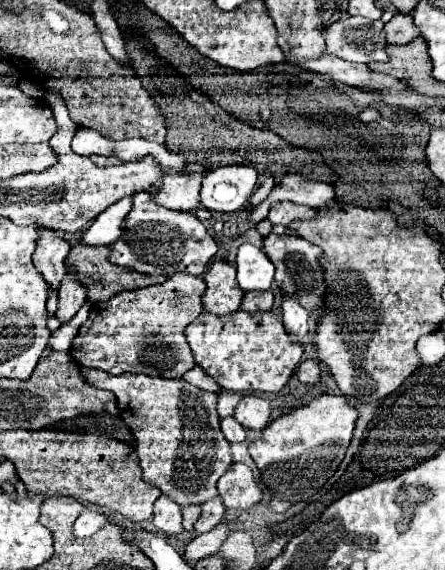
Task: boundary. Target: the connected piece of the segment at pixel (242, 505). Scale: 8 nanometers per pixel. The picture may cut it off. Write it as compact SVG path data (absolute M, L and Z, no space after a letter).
M234 463L218 481L218 493L226 507L248 511L262 499L262 489L252 477L252 471L244 463Z

